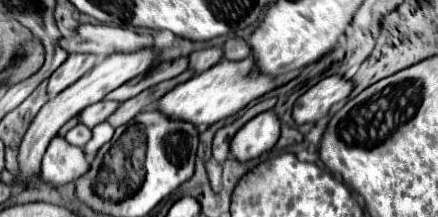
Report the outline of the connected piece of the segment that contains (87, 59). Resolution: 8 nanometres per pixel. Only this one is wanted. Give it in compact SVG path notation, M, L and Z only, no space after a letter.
M91 53L69 55L69 59L49 77L49 87L47 87L49 97L55 97L63 89L67 89L71 83L83 77L95 63L97 63L97 55L91 55Z

